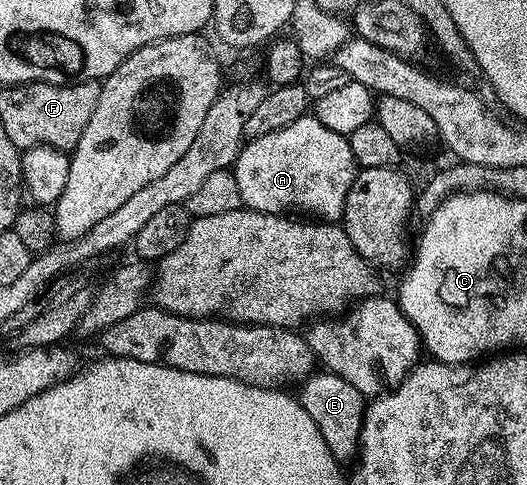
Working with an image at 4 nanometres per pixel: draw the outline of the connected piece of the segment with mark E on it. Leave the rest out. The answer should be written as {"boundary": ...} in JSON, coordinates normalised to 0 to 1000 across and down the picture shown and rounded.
{"boundary":[[[619,763],[600,765],[565,794],[564,823],[567,833],[602,870],[602,887],[609,887],[609,903],[617,903],[617,920],[645,953],[672,951],[681,930],[681,897],[689,876],[693,821],[655,779]]]}

